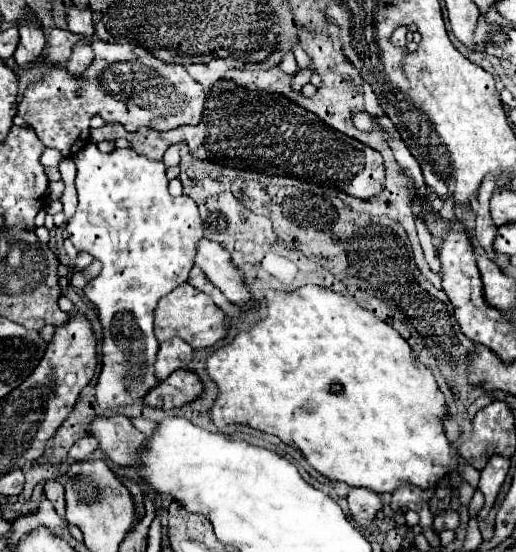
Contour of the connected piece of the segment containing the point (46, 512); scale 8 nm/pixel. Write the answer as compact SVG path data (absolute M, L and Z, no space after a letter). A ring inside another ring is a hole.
M42 501L38 513L33 516L26 516L26 532L31 532L41 525L44 525L44 527L60 527L64 523L66 521L56 515L52 505L48 501Z

